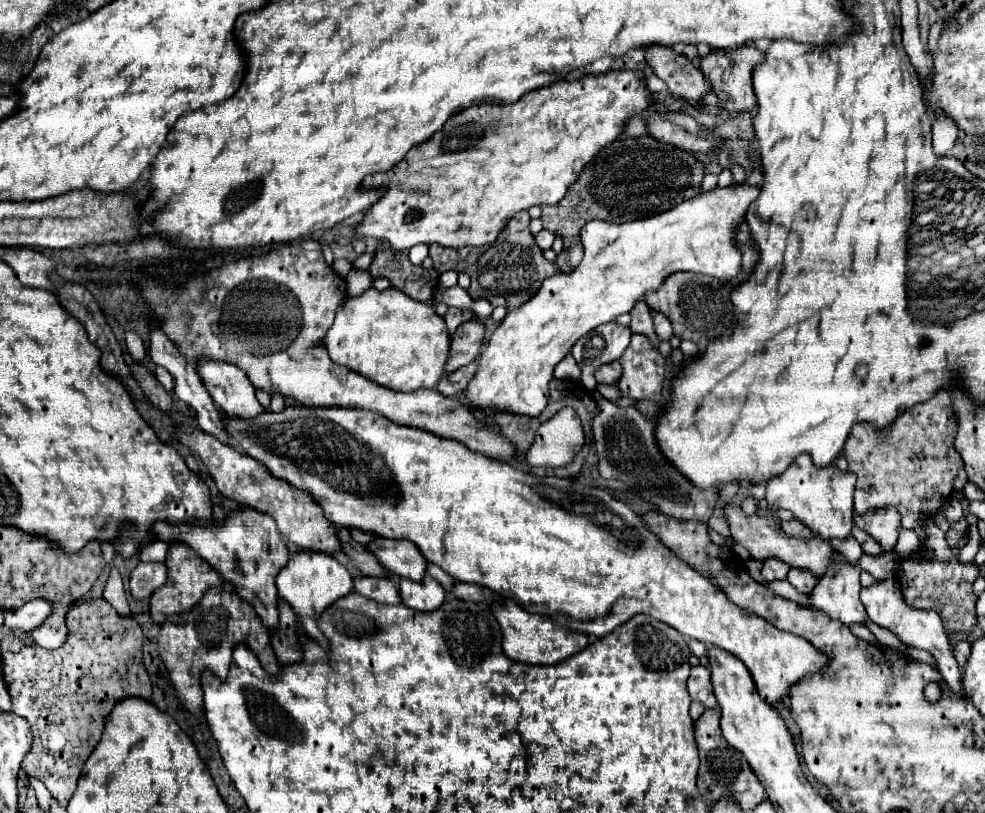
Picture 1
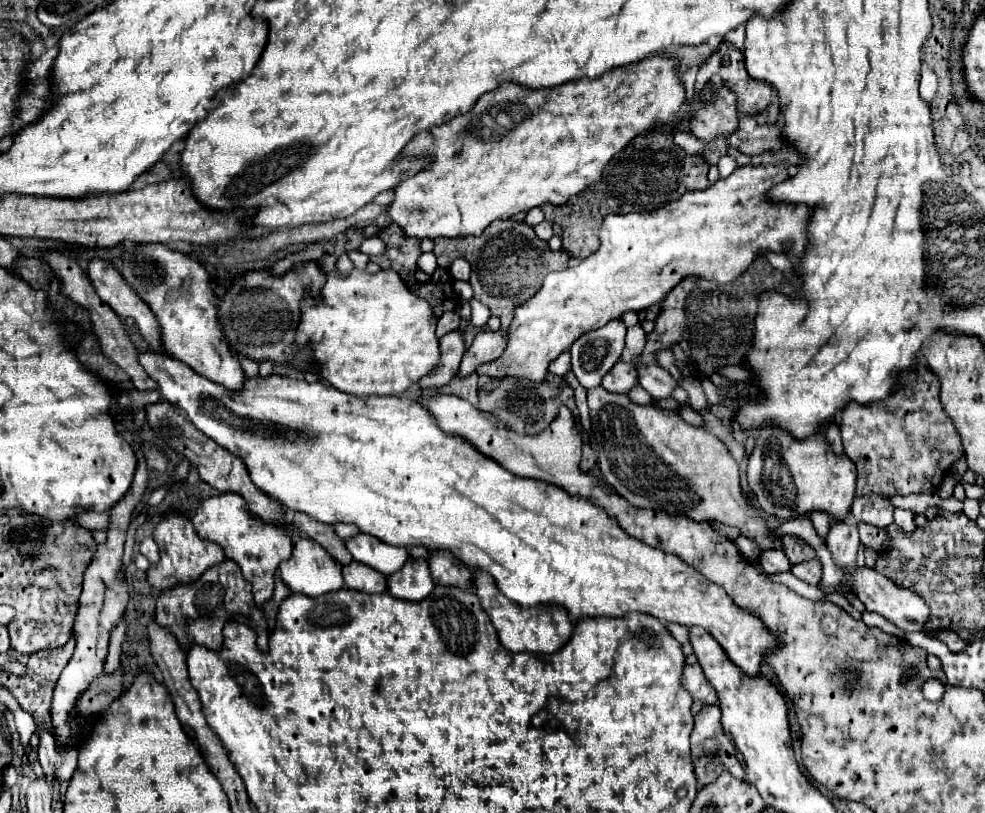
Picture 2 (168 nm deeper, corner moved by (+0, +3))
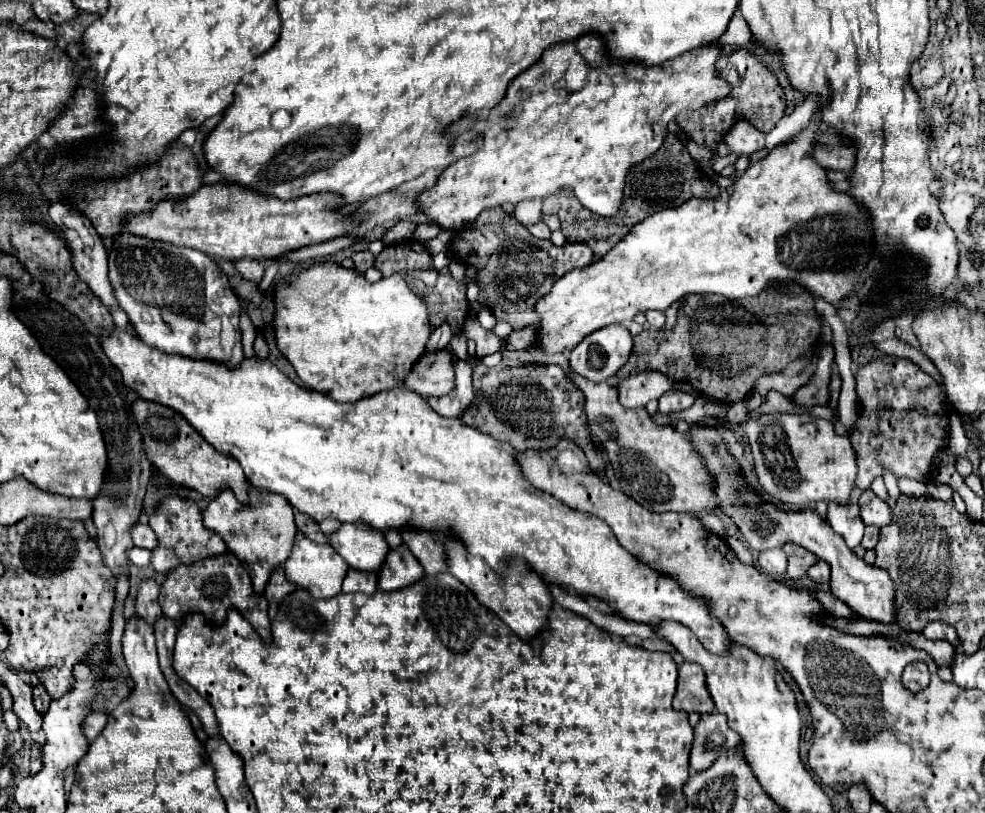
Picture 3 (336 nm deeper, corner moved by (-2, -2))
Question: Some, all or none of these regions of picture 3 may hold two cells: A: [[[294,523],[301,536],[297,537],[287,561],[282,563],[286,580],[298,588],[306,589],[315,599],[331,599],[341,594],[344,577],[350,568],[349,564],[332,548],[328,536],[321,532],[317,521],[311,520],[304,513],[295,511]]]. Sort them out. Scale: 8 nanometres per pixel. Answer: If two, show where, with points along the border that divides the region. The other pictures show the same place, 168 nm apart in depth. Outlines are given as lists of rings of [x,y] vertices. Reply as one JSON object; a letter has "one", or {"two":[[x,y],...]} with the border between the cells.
{"A":{"two":[[301,536],[304,535],[318,543],[329,545]]}}

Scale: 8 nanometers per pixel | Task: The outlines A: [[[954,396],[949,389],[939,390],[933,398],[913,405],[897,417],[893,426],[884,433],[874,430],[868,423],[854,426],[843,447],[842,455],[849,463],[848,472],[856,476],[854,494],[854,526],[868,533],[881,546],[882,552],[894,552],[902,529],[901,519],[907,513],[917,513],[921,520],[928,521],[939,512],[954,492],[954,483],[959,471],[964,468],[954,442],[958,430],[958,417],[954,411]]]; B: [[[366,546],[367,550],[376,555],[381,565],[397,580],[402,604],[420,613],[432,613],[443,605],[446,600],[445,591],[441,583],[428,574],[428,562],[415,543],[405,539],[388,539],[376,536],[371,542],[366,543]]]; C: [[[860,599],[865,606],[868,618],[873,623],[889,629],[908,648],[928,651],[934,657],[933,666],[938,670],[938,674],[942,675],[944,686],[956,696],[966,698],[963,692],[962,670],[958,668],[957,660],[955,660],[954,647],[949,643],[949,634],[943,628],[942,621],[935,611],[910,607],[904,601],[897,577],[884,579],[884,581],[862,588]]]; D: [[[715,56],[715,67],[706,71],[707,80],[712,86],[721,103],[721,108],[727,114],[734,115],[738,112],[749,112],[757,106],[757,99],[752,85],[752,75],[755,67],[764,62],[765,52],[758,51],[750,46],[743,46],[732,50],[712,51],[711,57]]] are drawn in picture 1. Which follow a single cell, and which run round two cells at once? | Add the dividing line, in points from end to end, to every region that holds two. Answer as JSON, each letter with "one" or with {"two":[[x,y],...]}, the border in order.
{"A":{"two":[[854,514],[869,513],[873,509],[893,508],[901,516]]},"B":{"two":[[427,574],[420,580],[412,580],[405,577],[396,579]]},"C":"one","D":"one"}

